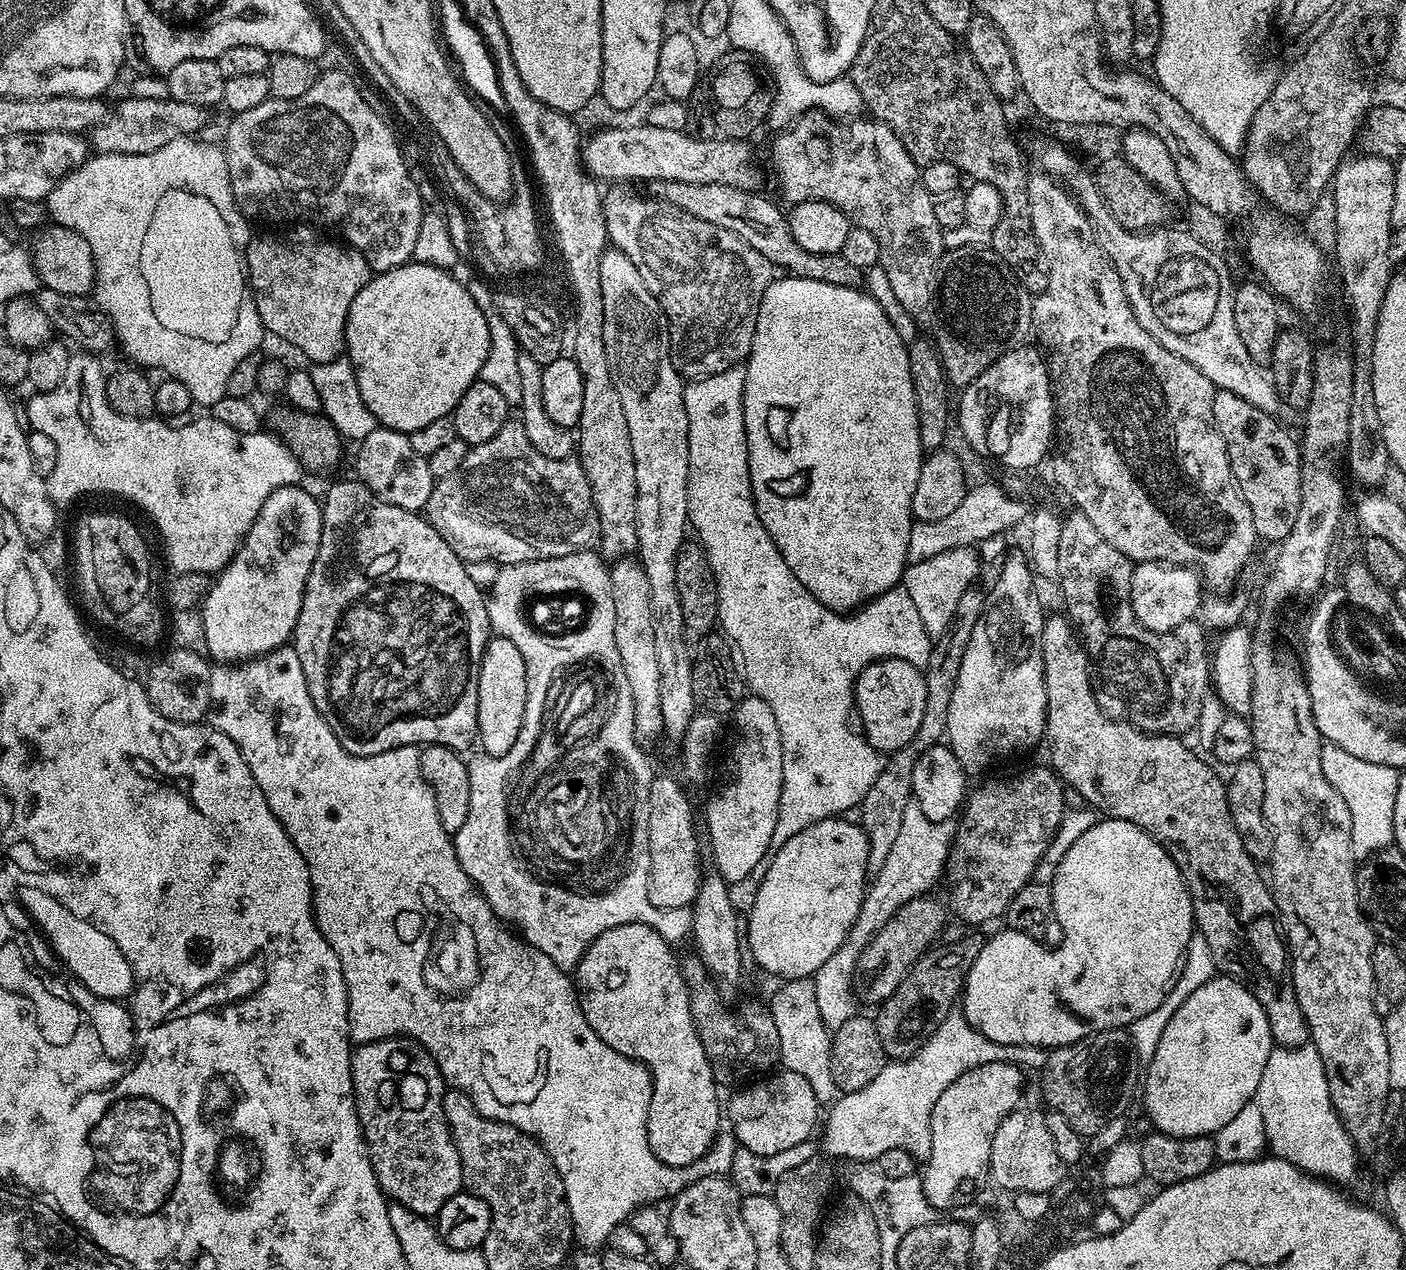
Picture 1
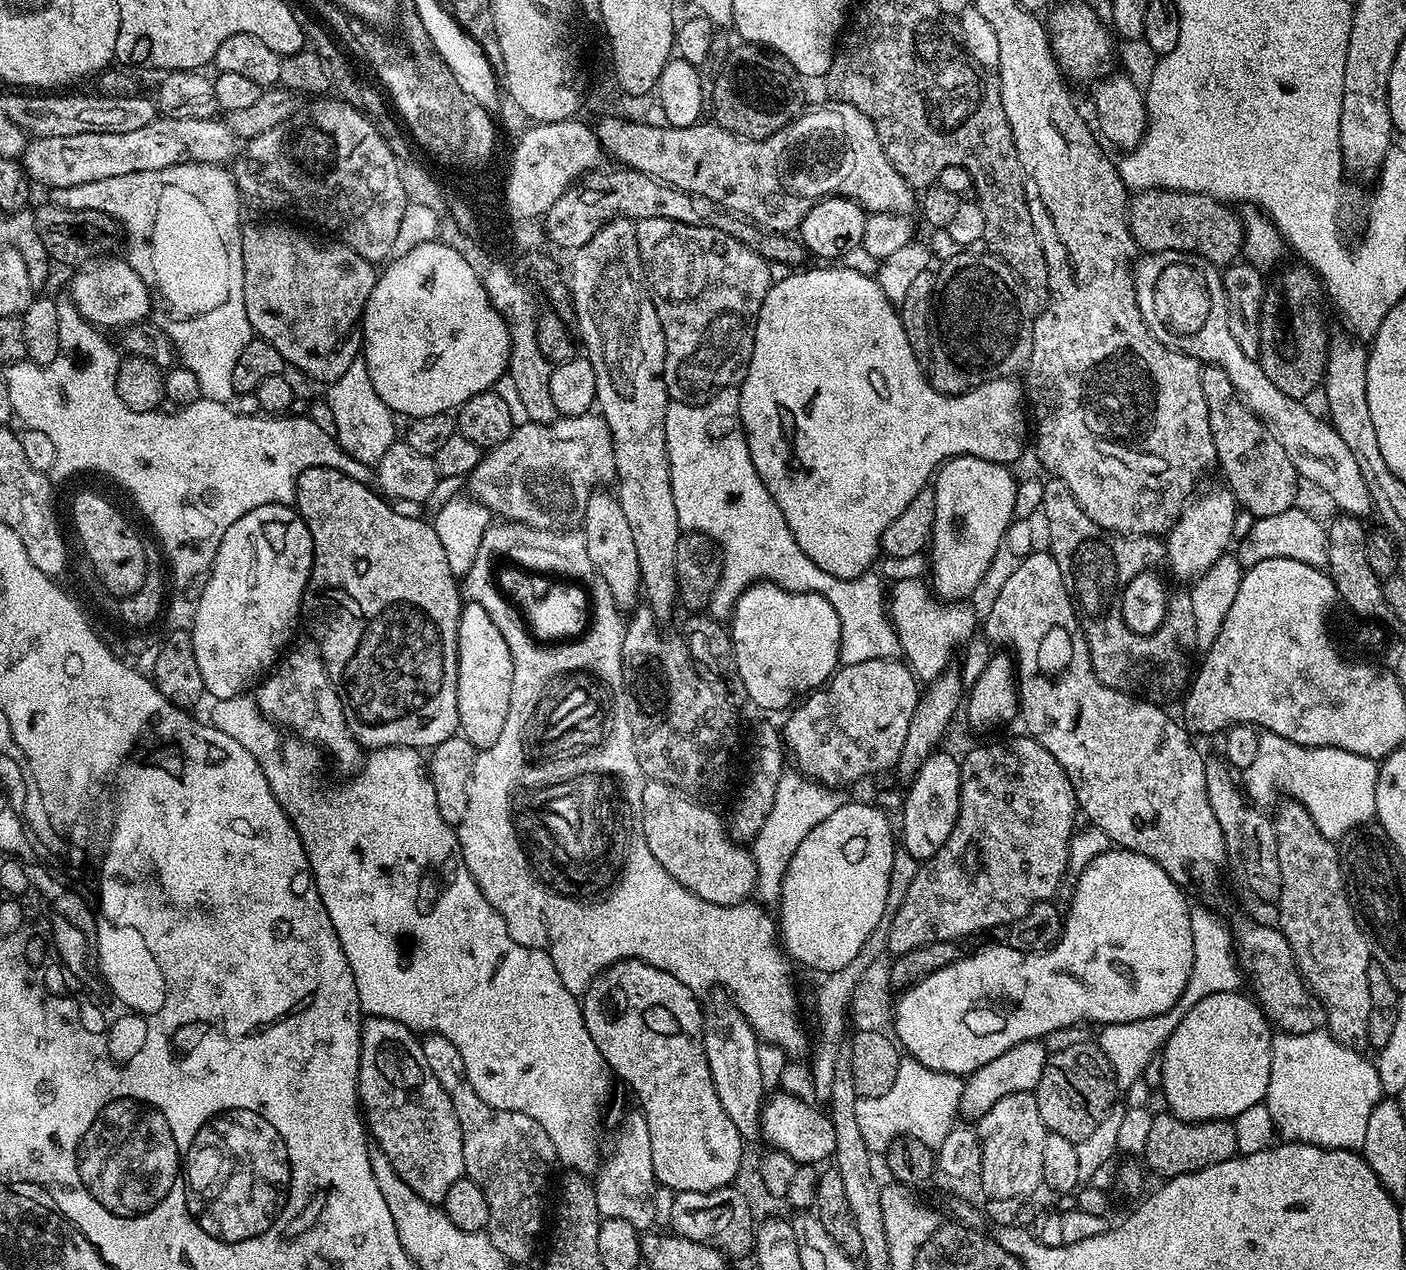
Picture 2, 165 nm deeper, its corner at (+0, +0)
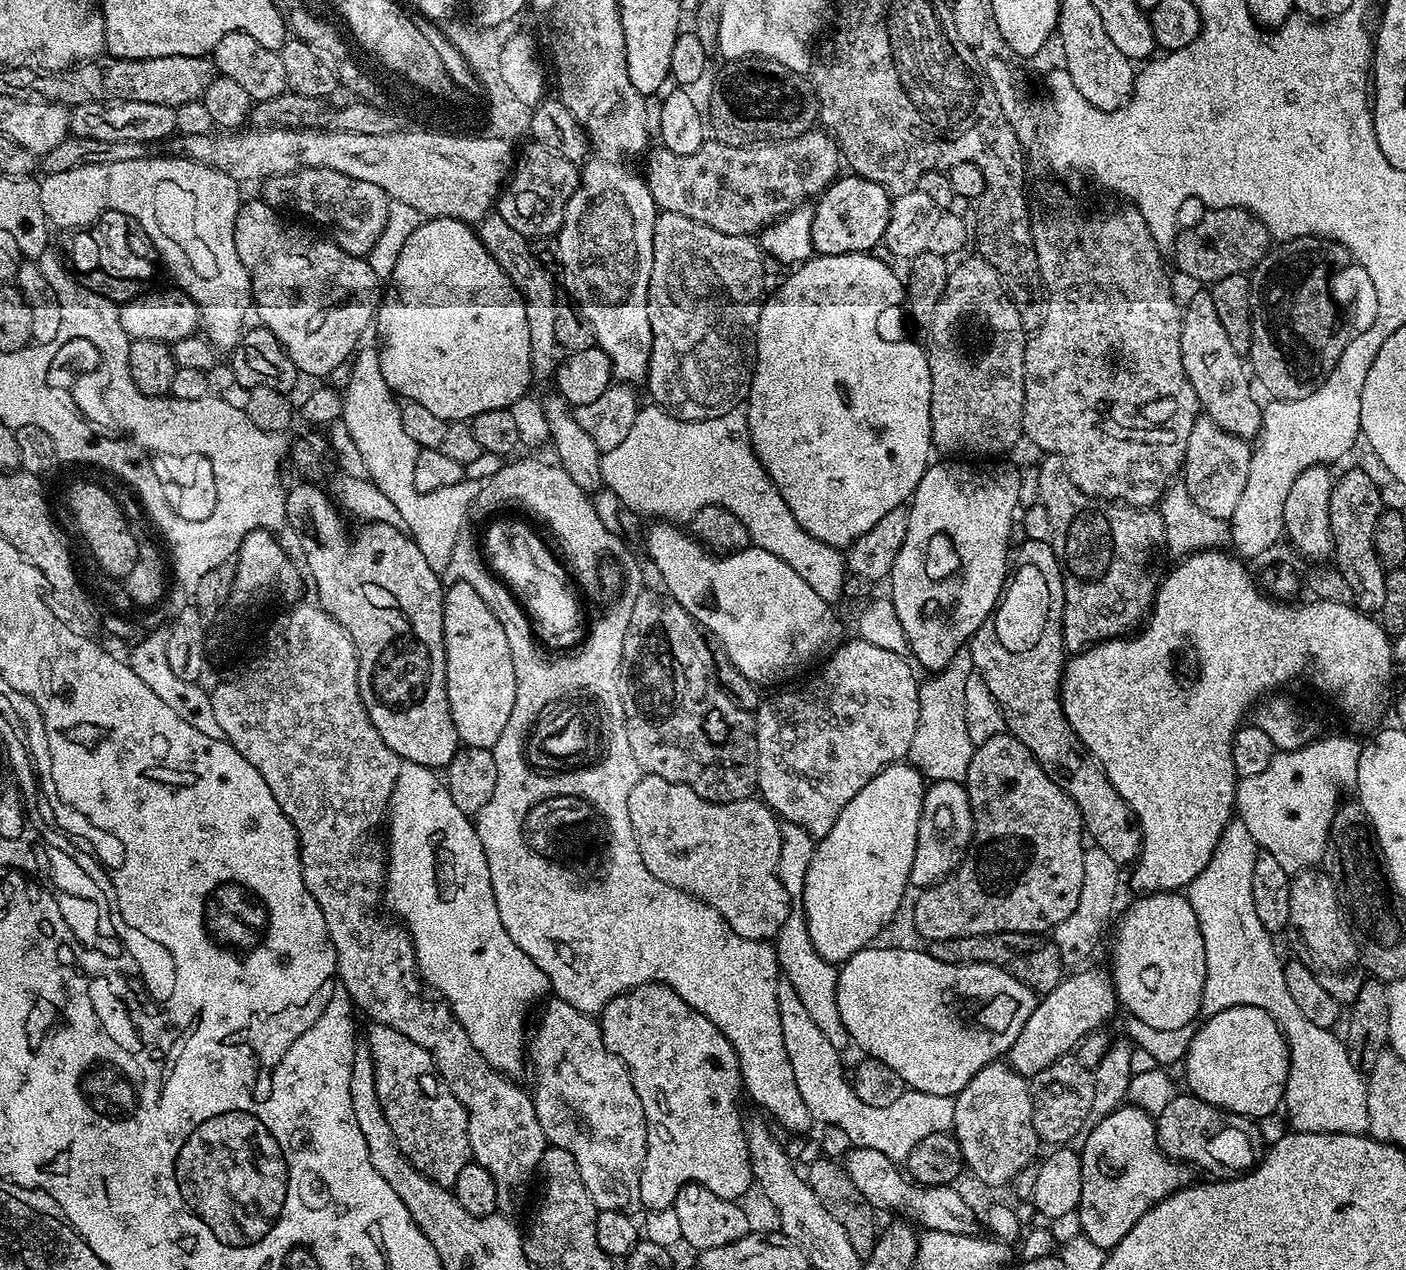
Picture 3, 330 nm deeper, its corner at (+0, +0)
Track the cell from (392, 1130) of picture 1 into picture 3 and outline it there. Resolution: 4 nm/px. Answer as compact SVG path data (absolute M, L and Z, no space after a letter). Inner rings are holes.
M373 1023L368 1032L366 1043L374 1062L374 1082L378 1086L378 1102L382 1106L382 1114L386 1114L386 1122L390 1122L390 1130L396 1139L396 1145L406 1159L418 1169L422 1175L428 1176L435 1184L451 1189L454 1178L462 1166L472 1160L472 1151L468 1141L468 1115L466 1110L454 1098L454 1094L436 1073L432 1055L422 1046L410 1042L406 1034L398 1034L398 1030L390 1030L390 1026Z

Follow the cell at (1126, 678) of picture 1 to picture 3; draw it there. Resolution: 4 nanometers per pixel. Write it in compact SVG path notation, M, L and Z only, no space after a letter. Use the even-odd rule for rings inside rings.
M1048 454L1043 459L1038 464L1038 500L1050 514L1050 543L1064 573L1064 647L1075 654L1099 641L1131 633L1147 617L1158 587L1156 563L1160 560L1160 548L1162 552L1165 547L1164 527L1155 507L1131 508L1129 504L1086 494L1070 482L1059 456Z

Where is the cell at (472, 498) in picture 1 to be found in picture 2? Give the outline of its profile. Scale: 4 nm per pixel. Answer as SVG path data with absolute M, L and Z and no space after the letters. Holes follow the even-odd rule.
M587 412L581 416L560 416L552 424L518 424L498 446L487 449L481 455L478 466L466 477L467 495L488 508L489 513L498 515L514 524L525 524L528 528L550 530L551 532L570 532L579 529L584 522L586 502L599 480L616 479L614 446L608 423L603 416Z

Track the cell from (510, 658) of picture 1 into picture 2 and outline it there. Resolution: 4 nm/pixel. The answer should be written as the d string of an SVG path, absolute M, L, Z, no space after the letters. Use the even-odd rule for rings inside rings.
M465 603L458 626L458 718L459 731L477 750L494 746L510 710L514 682L514 662L502 630L494 626L490 614L480 604Z

